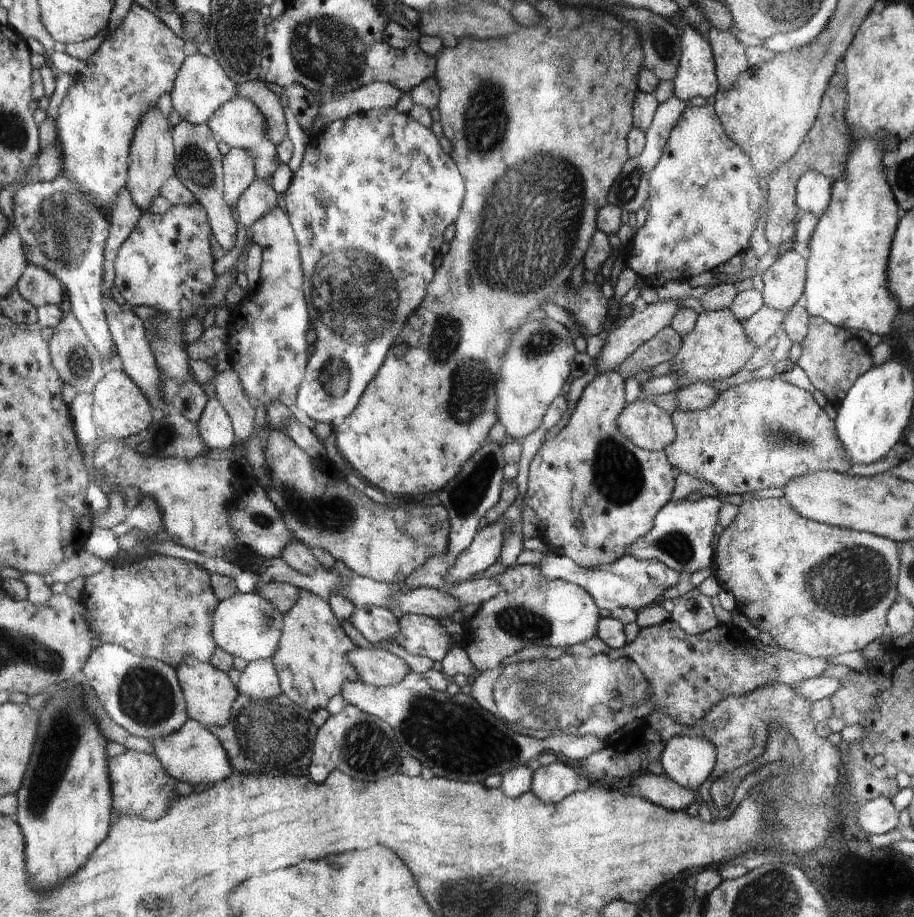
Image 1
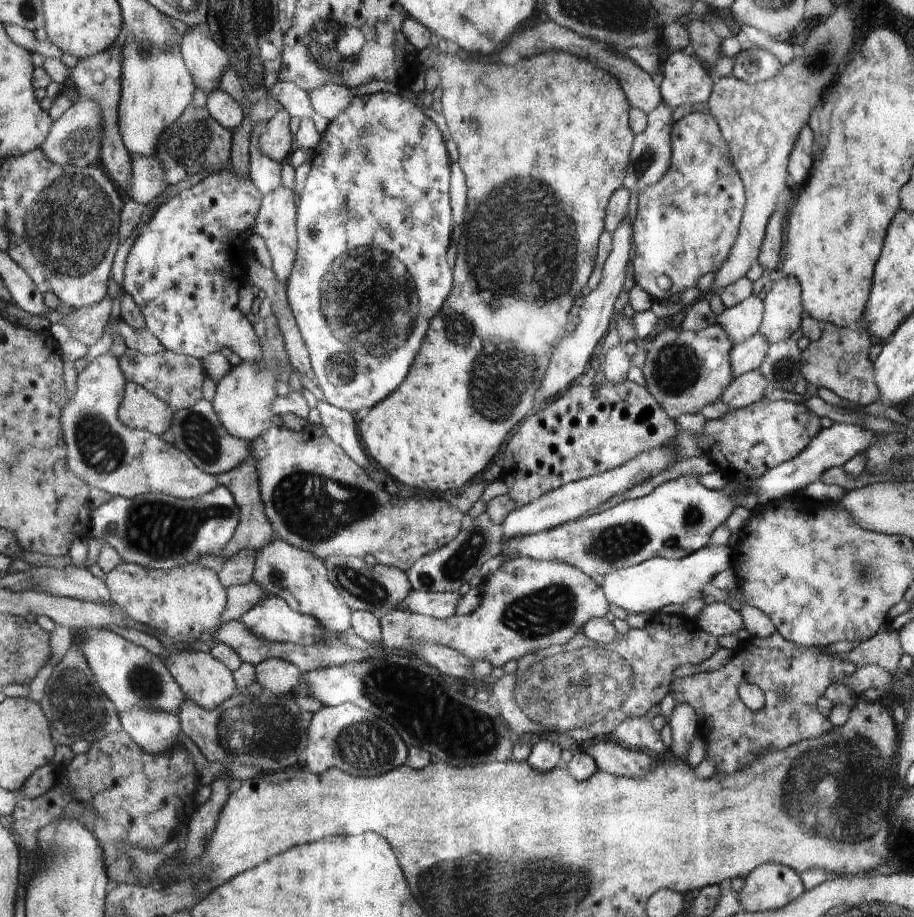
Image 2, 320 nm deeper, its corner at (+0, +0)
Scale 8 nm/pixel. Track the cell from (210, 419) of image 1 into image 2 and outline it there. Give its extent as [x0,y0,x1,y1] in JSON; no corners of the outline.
[211,361,276,443]

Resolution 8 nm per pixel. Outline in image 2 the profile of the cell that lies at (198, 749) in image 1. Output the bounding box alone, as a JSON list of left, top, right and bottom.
[119,707,181,753]

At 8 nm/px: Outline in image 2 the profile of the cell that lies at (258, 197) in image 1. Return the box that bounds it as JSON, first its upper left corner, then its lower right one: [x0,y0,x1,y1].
[248,124,282,194]

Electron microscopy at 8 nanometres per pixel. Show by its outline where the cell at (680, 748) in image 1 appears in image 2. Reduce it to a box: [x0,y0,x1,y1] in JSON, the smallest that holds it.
[668,703,698,760]

